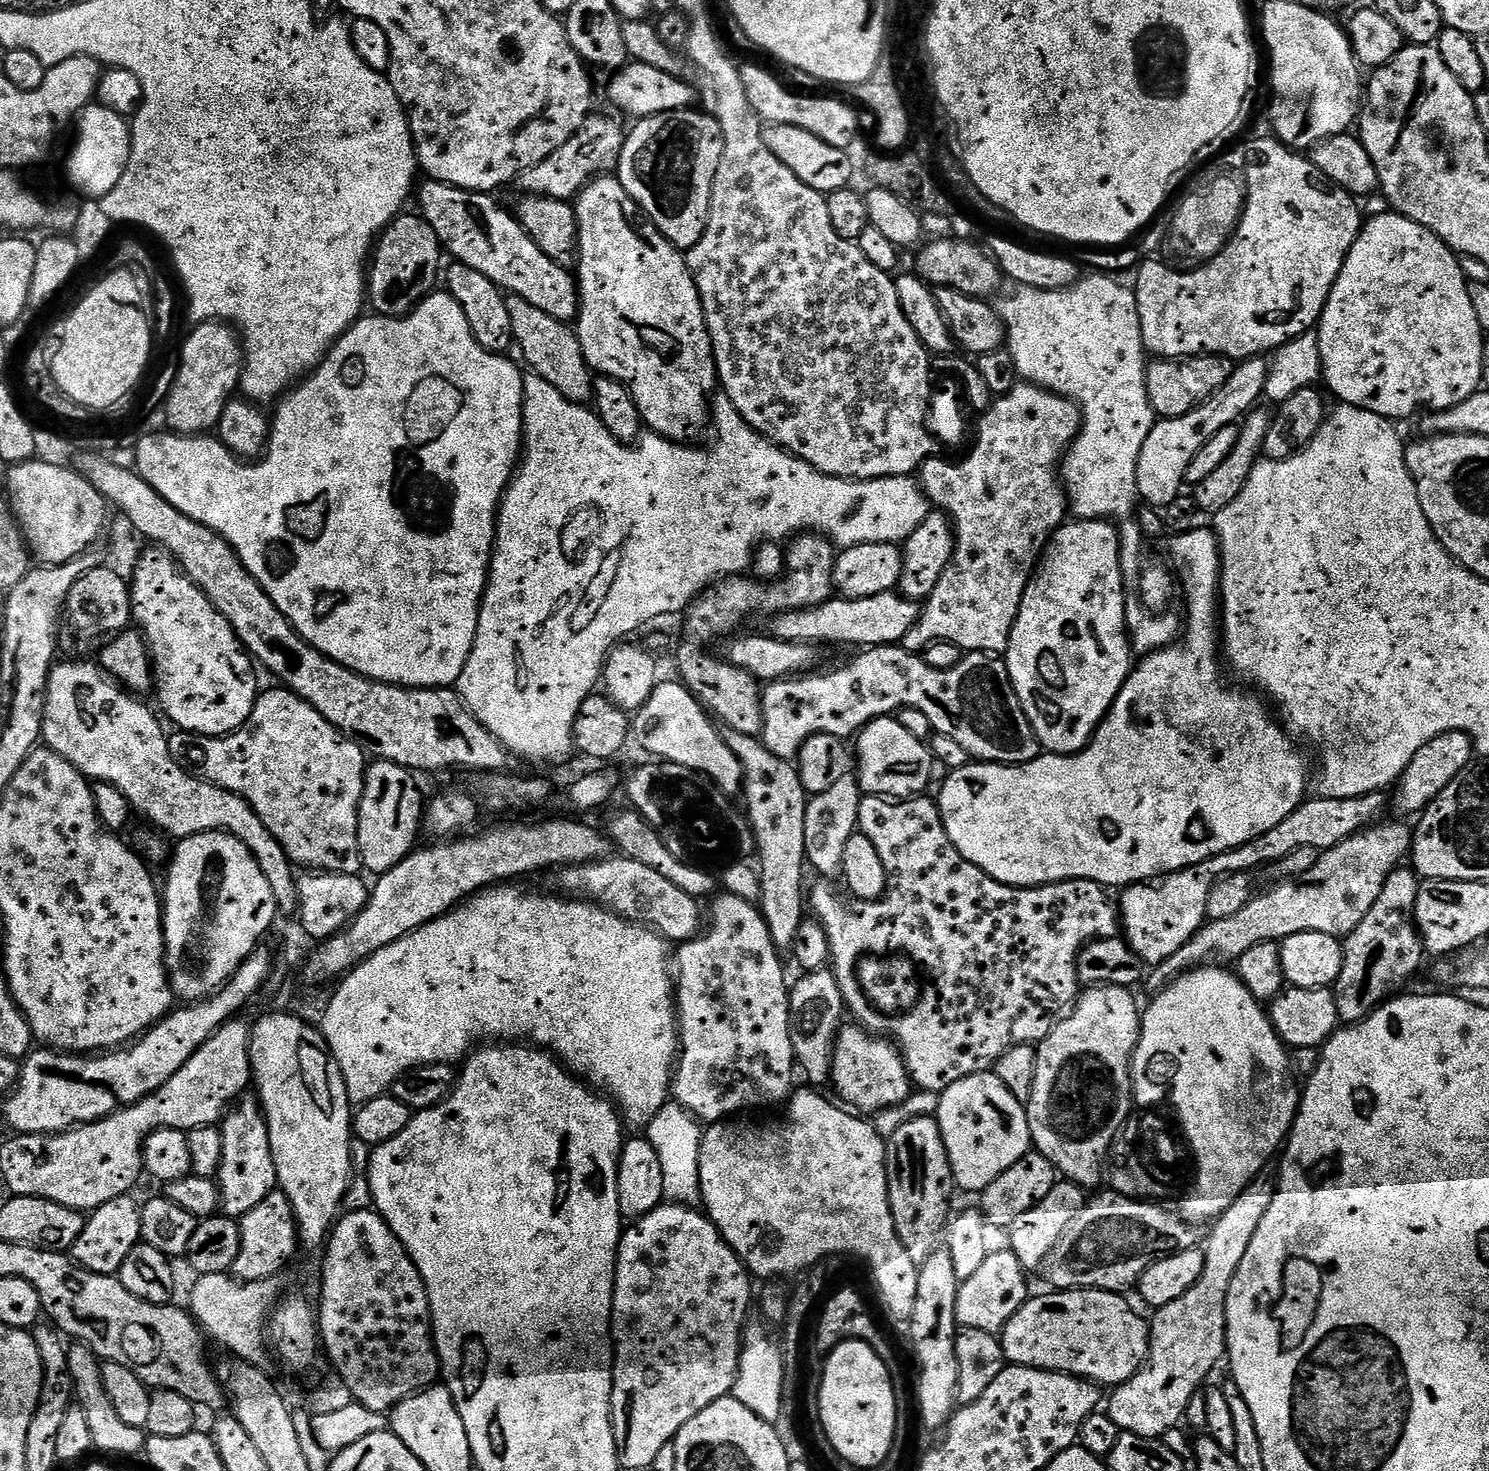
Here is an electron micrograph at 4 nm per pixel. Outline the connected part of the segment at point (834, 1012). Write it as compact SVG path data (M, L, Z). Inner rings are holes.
M831 967L804 972L801 977L797 984L791 985L788 994L792 1055L799 1071L801 1068L808 1075L809 1085L827 1085L832 1074L832 1048L836 1045L836 1034L842 1027L840 1019L846 1016L846 1005Z

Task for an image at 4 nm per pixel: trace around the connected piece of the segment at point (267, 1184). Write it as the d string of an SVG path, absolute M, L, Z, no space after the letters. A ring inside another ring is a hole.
M252 1094L241 1096L235 1106L227 1109L219 1130L224 1139L222 1166L218 1177L222 1212L225 1216L239 1218L254 1210L254 1206L258 1206L258 1202L262 1202L262 1198L266 1198L266 1194L270 1194L277 1187L276 1167L268 1137L268 1123L257 1097Z

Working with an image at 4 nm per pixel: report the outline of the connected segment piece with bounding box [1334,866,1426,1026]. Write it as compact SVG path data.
M1411 867L1394 869L1382 886L1382 894L1370 906L1370 914L1358 922L1349 936L1343 937L1342 974L1338 974L1334 985L1341 1025L1361 1024L1385 1000L1395 997L1426 960L1424 944L1412 917L1420 885Z

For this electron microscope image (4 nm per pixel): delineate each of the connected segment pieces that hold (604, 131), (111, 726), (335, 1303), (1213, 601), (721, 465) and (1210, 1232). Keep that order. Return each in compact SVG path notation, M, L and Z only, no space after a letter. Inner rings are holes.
M589 115L587 122L568 139L566 146L562 146L552 155L551 160L544 160L521 174L518 181L521 193L572 202L590 181L598 176L615 173L619 169L626 128L608 116L596 115Z
M60 662L60 663L57 663L55 667L53 667L52 673L48 675L48 695L44 702L44 730L42 733L43 743L47 745L47 747L51 748L53 752L57 752L62 758L66 758L66 762L70 762L71 764L73 764L73 766L76 767L83 776L88 777L89 781L99 782L101 784L113 784L114 787L116 787L118 790L122 790L122 794L132 804L133 809L135 809L135 811L139 813L139 815L141 812L141 814L144 815L145 818L148 819L149 822L152 823L154 827L161 828L161 830L156 829L156 830L159 830L161 833L169 832L170 835L176 836L175 838L183 838L185 836L197 836L198 834L202 834L203 832L225 832L226 834L230 834L234 838L238 838L239 840L241 840L242 843L246 846L246 850L250 850L250 854L254 854L254 858L258 862L258 866L262 866L262 874L266 874L266 882L270 882L270 890L274 890L274 902L276 903L277 909L279 909L279 911L283 913L283 915L285 912L286 915L295 917L300 907L300 895L298 894L298 886L296 885L298 876L297 876L297 873L295 874L292 873L292 871L294 871L294 865L293 865L291 858L288 857L288 855L286 854L286 850L282 850L282 842L278 842L278 838L274 838L274 834L270 834L270 830L266 830L266 826L262 822L262 818L258 818L258 814L251 808L251 806L248 803L246 803L246 801L242 797L240 797L238 794L234 794L230 790L226 790L225 788L220 788L216 784L210 783L210 781L201 778L199 775L193 774L191 771L189 771L187 767L185 767L185 765L182 765L178 761L176 761L176 759L174 759L174 757L172 757L172 755L170 754L170 746L168 745L168 736L166 735L166 731L164 732L163 726L160 725L161 717L157 715L155 711L153 711L154 713L152 713L151 710L148 709L147 706L144 705L142 701L140 701L143 699L137 698L135 695L133 695L133 693L125 690L123 687L121 687L119 683L117 683L115 679L109 678L107 675L105 675L103 671L101 671L99 667L97 667L95 663L93 664L94 665L92 664L63 664L63 662Z
M375 1210L350 1212L345 1211L337 1219L336 1223L330 1229L330 1235L326 1241L326 1247L323 1249L324 1264L321 1270L321 1276L318 1281L320 1287L320 1304L318 1303L318 1340L322 1345L322 1352L328 1355L328 1360L332 1363L335 1375L349 1387L355 1403L366 1406L366 1410L375 1412L391 1413L392 1409L397 1408L406 1398L413 1396L415 1392L422 1388L431 1388L437 1383L440 1371L440 1357L436 1355L436 1346L432 1334L432 1311L428 1301L428 1291L424 1285L422 1274L418 1266L410 1258L410 1254L402 1246L402 1242L390 1230L390 1226L380 1217L380 1213Z
M1195 526L1188 533L1173 535L1171 540L1172 560L1176 563L1174 572L1178 577L1182 596L1184 592L1184 600L1188 603L1188 618L1186 614L1186 627L1183 629L1182 639L1145 655L1133 667L1118 698L1114 698L1112 709L1105 714L1104 721L1096 728L1095 736L1088 741L1088 747L1071 756L1059 758L1049 758L1041 754L1030 763L1019 766L969 762L964 768L949 771L945 775L938 803L940 816L950 834L950 842L954 842L954 846L970 863L978 866L986 875L993 876L998 882L1015 888L1038 888L1042 884L1057 884L1063 880L1093 880L1095 884L1103 884L1109 889L1116 888L1115 890L1123 889L1129 884L1151 882L1170 872L1177 872L1203 860L1221 856L1223 852L1229 852L1238 846L1246 846L1246 842L1254 842L1254 838L1266 834L1266 830L1274 830L1278 822L1290 818L1290 814L1294 814L1297 806L1304 803L1309 795L1308 760L1296 749L1297 741L1289 735L1283 723L1274 715L1273 709L1255 691L1245 690L1243 687L1227 688L1224 685L1224 676L1220 673L1222 656L1218 651L1220 542L1215 531L1211 527Z
M528 374L528 375L525 375L525 376L524 376L524 439L523 439L523 441L522 441L522 459L521 459L521 461L520 461L520 463L519 463L519 465L518 465L518 467L517 467L517 469L516 469L516 471L515 471L515 473L514 473L514 475L513 475L513 477L512 477L512 483L511 483L511 484L509 484L509 486L508 486L508 488L507 488L507 490L506 490L506 491L504 491L504 498L503 498L503 500L501 500L501 502L500 502L500 510L499 510L499 513L498 513L498 515L497 515L497 518L496 518L496 544L495 544L495 546L493 546L493 547L492 547L492 564L491 564L491 566L490 566L490 567L489 567L489 568L488 568L488 585L487 585L487 586L486 586L486 587L485 587L485 588L484 588L484 597L483 597L483 598L482 598L482 602L481 602L481 603L480 603L480 613L479 613L479 614L478 614L478 630L477 630L477 631L476 631L476 637L475 637L475 638L474 638L474 646L473 646L473 647L472 647L472 649L471 649L471 650L470 650L470 658L469 658L469 659L468 659L468 661L467 661L467 662L466 662L466 666L465 666L465 667L464 667L464 669L463 669L463 670L462 670L462 674L461 674L461 675L460 675L460 679L459 679L459 681L458 681L458 691L459 691L459 693L460 693L460 699L461 699L461 700L463 700L463 701L464 701L464 705L466 705L466 707L467 707L467 708L468 708L468 710L469 710L469 712L472 712L472 713L473 713L473 714L474 714L474 715L476 715L476 717L477 717L477 718L478 718L478 722L482 722L482 726L486 726L486 730L490 730L490 734L494 734L494 738L498 738L498 742L499 742L499 743L500 743L500 744L501 744L501 746L502 746L502 747L503 747L503 748L507 748L507 749L508 749L508 751L509 751L509 753L511 753L511 755L512 755L512 756L513 756L513 757L516 757L516 756L525 756L525 758L526 758L526 759L528 759L528 760L541 760L541 762L542 762L542 763L544 763L544 764L560 764L560 763L562 763L562 762L563 762L563 760L568 760L568 759L570 759L570 758L571 758L571 756L574 756L574 749L575 749L575 747L576 747L576 743L575 743L575 742L574 742L574 718L578 718L578 710L582 710L582 702L586 702L586 698L587 698L587 697L588 697L588 696L591 696L591 695L593 695L593 693L595 693L595 692L596 692L596 691L597 691L597 688L598 688L598 685L599 685L599 684L600 684L600 683L601 683L601 680L602 680L602 673L603 673L603 671L604 671L604 662L605 662L605 659L606 659L606 657L607 657L607 655L608 655L608 653L609 653L609 652L611 652L611 651L612 651L612 649L613 649L613 648L615 648L615 647L616 647L616 645L617 645L617 644L619 644L619 643L621 643L621 641L623 641L623 640L624 640L624 639L625 639L625 638L628 638L628 637L631 637L631 636L628 636L628 635L630 635L630 634L631 634L631 632L636 632L636 631L638 631L638 630L639 630L639 628L640 628L640 627L642 627L642 626L643 626L643 624L648 624L648 623L650 623L650 622L651 622L651 620L652 620L652 619L654 619L654 618L655 618L655 616L672 616L672 615L674 615L674 614L675 614L675 612L680 612L680 613L683 613L683 612L684 612L684 611L685 611L685 609L687 609L687 607L688 607L688 605L689 605L689 604L691 604L691 603L692 603L692 601L693 601L693 600L695 600L695 599L696 599L696 597L697 597L697 596L699 596L699 595L700 595L700 593L702 593L702 592L704 592L704 591L705 591L705 590L706 590L706 589L708 589L708 585L709 585L709 584L715 584L715 583L716 583L716 581L717 581L717 580L723 580L723 579L724 579L724 577L725 577L725 576L739 576L739 575L741 575L741 574L744 574L744 573L747 573L747 572L748 572L748 571L749 571L749 569L751 569L751 566L752 566L752 561L753 561L753 559L754 559L754 557L755 557L755 554L756 554L756 549L757 549L757 548L759 548L759 547L760 547L760 545L761 545L761 544L763 544L763 543L765 543L765 542L784 542L784 541L787 541L787 540L788 540L788 539L789 539L789 538L795 538L795 537L797 537L797 536L799 536L799 535L801 535L801 534L819 534L819 535L822 535L822 536L826 536L826 537L828 537L828 539L829 539L829 540L831 540L831 541L832 541L832 543L833 543L833 545L835 545L835 547L836 547L836 548L837 548L837 549L840 549L840 550L843 550L843 549L845 549L845 548L852 548L852 547L853 547L853 546L854 546L854 545L856 545L856 544L869 544L869 543L870 543L870 542L882 542L882 543L883 543L883 544L895 544L895 545L897 545L897 546L900 546L900 545L903 545L903 543L904 543L904 541L906 541L906 540L908 540L908 539L909 539L909 538L910 538L910 534L914 534L914 530L918 530L918 526L922 526L922 522L923 522L923 521L924 521L924 519L925 519L925 518L927 518L927 517L928 517L928 513L929 513L929 511L930 511L930 501L929 501L929 499L928 499L928 497L927 497L927 496L925 496L925 494L924 494L924 489L923 489L923 488L921 488L921 487L920 487L920 485L919 485L919 483L917 483L917 481L916 481L916 480L915 480L915 479L913 479L913 477L912 477L912 476L887 476L887 477L886 477L886 478L878 478L878 479L877 479L877 480L843 480L843 479L842 479L842 478L838 478L838 477L837 477L837 476L827 476L827 475L826 475L826 474L822 474L822 473L821 473L821 472L819 472L819 470L817 470L817 469L816 469L816 468L815 468L815 467L814 467L814 466L810 466L810 465L809 465L809 464L807 464L807 462L805 462L805 461L804 461L804 460L799 460L799 459L798 459L798 458L797 458L797 457L796 457L796 456L793 456L793 455L792 455L792 453L791 453L791 452L788 452L788 451L787 451L787 450L785 450L785 449L784 449L784 448L782 448L782 447L780 447L780 445L778 445L778 444L773 444L773 443L772 443L772 441L770 441L770 440L767 440L767 439L766 439L766 438L765 438L765 437L764 437L764 436L760 436L760 435L758 435L758 433L757 433L757 432L756 432L756 431L754 431L754 430L753 430L753 429L752 429L752 427L751 427L751 426L749 426L749 424L747 424L747 422L746 422L746 421L745 421L745 420L744 420L744 419L743 419L743 418L742 418L742 414L738 414L738 410L737 410L737 409L736 409L736 407L735 407L735 406L734 406L734 402L730 402L730 398L729 398L729 397L728 397L728 396L725 396L725 395L723 395L723 394L720 394L720 395L717 395L717 396L716 396L716 397L715 397L715 400L714 400L714 428L715 428L715 424L716 424L716 432L717 432L717 434L718 434L718 435L720 435L720 437L718 437L718 438L717 438L717 440L716 440L716 445L714 445L714 446L713 446L713 448L712 448L712 449L708 449L708 448L692 448L692 447L696 447L696 446L689 446L689 445L688 445L688 444L687 444L687 443L684 443L684 442L677 442L677 441L674 441L674 440L668 440L668 439L666 439L666 438L665 438L665 437L664 437L664 436L657 436L657 435L655 435L655 434L644 434L644 435L641 435L641 437L640 437L640 439L639 439L639 440L637 440L637 441L636 441L636 443L635 443L635 445L634 445L634 446L629 446L629 445L627 445L627 444L623 444L623 443L622 443L622 442L618 442L618 441L617 441L617 440L615 440L615 438L613 438L613 436L612 436L612 435L611 435L611 434L610 434L610 430L606 430L606 426L605 426L605 425L604 425L604 423L603 423L603 422L601 422L601 421L600 421L600 417L599 417L599 416L597 416L597 415L596 415L596 413L595 413L595 411L593 411L593 409L592 409L592 408L591 408L591 407L588 407L588 406L585 406L585 405L583 405L583 404L571 404L571 403L570 403L570 402L569 402L569 401L568 401L568 400L567 400L567 399L566 399L566 398L562 398L562 394L558 394L558 390L554 390L554 386L550 386L550 382L546 382L546 381L545 381L545 380L544 380L544 379L542 379L542 377L540 377L540 376L538 376L538 375L535 375L535 374ZM579 508L599 508L599 510L600 510L600 512L601 512L601 514L602 514L602 515L604 515L604 525L603 525L603 526L602 526L602 530L601 530L601 531L600 531L600 533L599 533L599 534L598 534L598 538L597 538L597 539L596 539L596 541L594 541L594 542L593 542L593 543L592 543L592 544L591 544L591 546L590 546L590 547L588 547L588 551L587 551L587 552L585 552L585 553L584 553L584 555L583 555L583 556L581 556L581 557L579 557L579 559L577 559L577 560L576 560L576 561L575 561L575 562L573 562L573 561L572 561L572 560L571 560L571 559L570 559L570 557L569 557L569 556L568 556L568 555L567 555L567 554L565 554L565 552L564 552L564 551L563 551L563 550L562 550L562 534L563 534L563 533L564 533L564 527L565 527L565 526L566 526L566 522L570 522L570 518L571 518L571 517L572 517L572 516L573 516L573 515L574 515L574 514L575 514L575 513L576 513L576 512L577 512L577 511L578 511L578 509L579 509Z
M1265 1170L1257 1174L1230 1202L1230 1206L1219 1218L1207 1229L1206 1239L1203 1241L1204 1265L1202 1266L1202 1278L1182 1294L1182 1298L1174 1298L1170 1306L1162 1306L1155 1309L1150 1320L1150 1335L1148 1338L1148 1358L1143 1368L1134 1374L1125 1384L1117 1384L1111 1389L1112 1397L1107 1397L1106 1414L1115 1424L1120 1427L1121 1432L1133 1432L1139 1436L1145 1436L1151 1440L1162 1438L1166 1430L1177 1427L1184 1420L1186 1406L1190 1406L1190 1398L1201 1391L1208 1380L1208 1375L1216 1368L1216 1363L1223 1361L1226 1356L1226 1345L1228 1342L1228 1327L1226 1326L1226 1298L1230 1294L1230 1282L1234 1282L1234 1274L1238 1274L1238 1266L1242 1266L1242 1257L1246 1255L1246 1249L1250 1241L1254 1239L1254 1230L1258 1230L1258 1222L1266 1210L1270 1210L1270 1202L1276 1193L1275 1175Z

